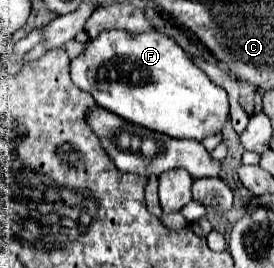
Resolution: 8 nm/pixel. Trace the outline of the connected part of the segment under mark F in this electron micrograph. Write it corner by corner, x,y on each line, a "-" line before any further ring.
108,30
90,40
86,50
70,62
72,82
92,94
98,106
120,118
168,134
170,138
194,138
218,134
228,118
228,94
216,86
184,50
160,32
128,34

